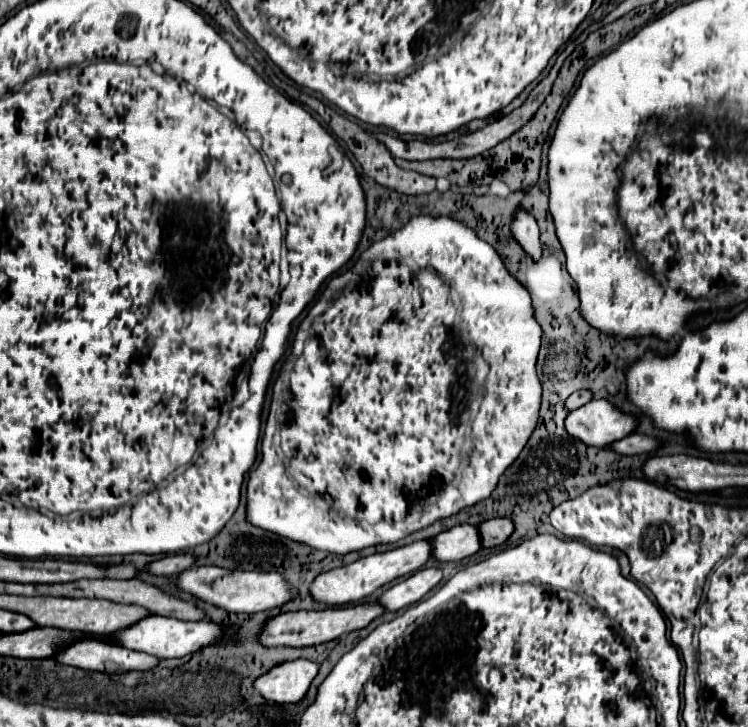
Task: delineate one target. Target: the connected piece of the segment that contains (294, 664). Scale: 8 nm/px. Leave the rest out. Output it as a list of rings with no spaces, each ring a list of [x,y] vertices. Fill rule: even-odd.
[[[308,659],[286,661],[272,667],[268,673],[262,673],[254,681],[254,689],[268,701],[274,703],[298,703],[312,679],[318,673],[318,663]]]

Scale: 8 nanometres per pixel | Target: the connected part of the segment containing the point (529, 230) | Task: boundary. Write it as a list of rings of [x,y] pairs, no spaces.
[[[522,211],[516,213],[512,223],[512,233],[518,239],[518,243],[526,249],[526,253],[530,253],[534,259],[540,257],[540,231],[530,213]]]

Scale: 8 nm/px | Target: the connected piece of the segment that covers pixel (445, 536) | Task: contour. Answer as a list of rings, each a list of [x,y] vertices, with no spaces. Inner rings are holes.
[[[456,525],[428,539],[432,547],[432,559],[448,563],[462,561],[464,557],[474,555],[480,549],[480,537],[476,531],[476,525]]]

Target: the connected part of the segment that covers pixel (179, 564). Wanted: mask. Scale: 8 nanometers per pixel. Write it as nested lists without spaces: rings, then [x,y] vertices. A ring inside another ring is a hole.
[[[170,555],[170,557],[162,557],[158,561],[152,561],[148,563],[148,573],[150,575],[174,575],[174,573],[180,573],[188,567],[194,565],[194,557],[192,555]]]

